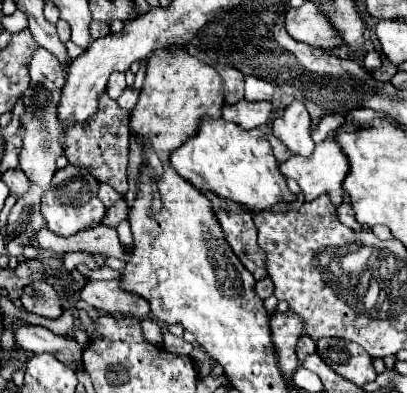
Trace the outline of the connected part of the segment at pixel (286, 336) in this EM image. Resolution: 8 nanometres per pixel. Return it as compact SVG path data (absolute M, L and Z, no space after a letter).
M293 311L275 313L271 315L271 333L279 355L279 367L283 375L291 375L299 367L295 349L297 341L305 335L305 321L301 321Z

